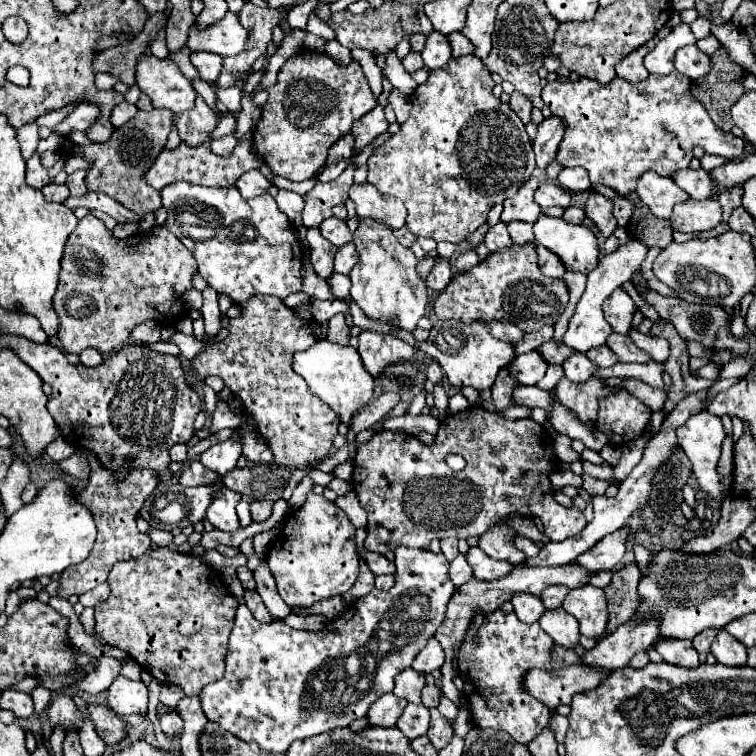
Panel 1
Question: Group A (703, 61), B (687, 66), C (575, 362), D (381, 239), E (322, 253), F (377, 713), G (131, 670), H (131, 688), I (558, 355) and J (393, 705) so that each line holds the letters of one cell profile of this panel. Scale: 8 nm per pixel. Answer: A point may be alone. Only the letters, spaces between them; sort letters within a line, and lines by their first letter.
A B
C
D
E
F J
G
H
I

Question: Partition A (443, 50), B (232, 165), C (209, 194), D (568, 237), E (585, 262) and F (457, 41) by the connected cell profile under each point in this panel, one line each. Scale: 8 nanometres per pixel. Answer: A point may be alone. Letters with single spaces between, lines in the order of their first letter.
A
B
C
D E
F

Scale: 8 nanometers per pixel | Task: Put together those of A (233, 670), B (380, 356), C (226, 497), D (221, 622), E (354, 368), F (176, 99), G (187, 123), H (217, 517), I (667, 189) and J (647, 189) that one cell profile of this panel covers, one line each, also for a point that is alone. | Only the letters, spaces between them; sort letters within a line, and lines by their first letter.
A
B
C H
D
E
F
G
I J

